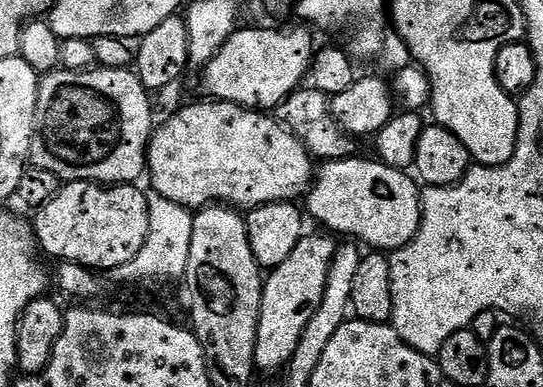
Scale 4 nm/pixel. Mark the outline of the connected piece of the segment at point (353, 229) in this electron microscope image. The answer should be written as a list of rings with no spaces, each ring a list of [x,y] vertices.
[[[357,158],[325,161],[316,168],[315,178],[307,192],[308,218],[312,222],[314,219],[315,222],[322,223],[326,227],[322,227],[326,232],[332,233],[334,236],[345,235],[341,237],[348,237],[374,252],[392,253],[398,251],[400,247],[406,247],[421,228],[422,188],[419,186],[418,180],[408,170],[388,167],[380,161],[372,163],[369,159]]]

